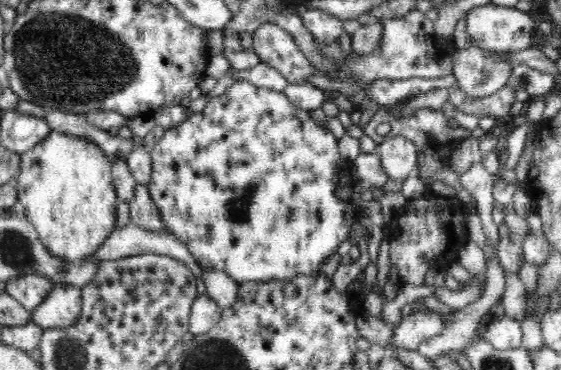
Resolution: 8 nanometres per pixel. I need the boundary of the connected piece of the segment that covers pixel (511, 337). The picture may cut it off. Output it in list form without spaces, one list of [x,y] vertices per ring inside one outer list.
[[[511,317],[487,321],[479,335],[497,350],[524,348],[521,322]]]

